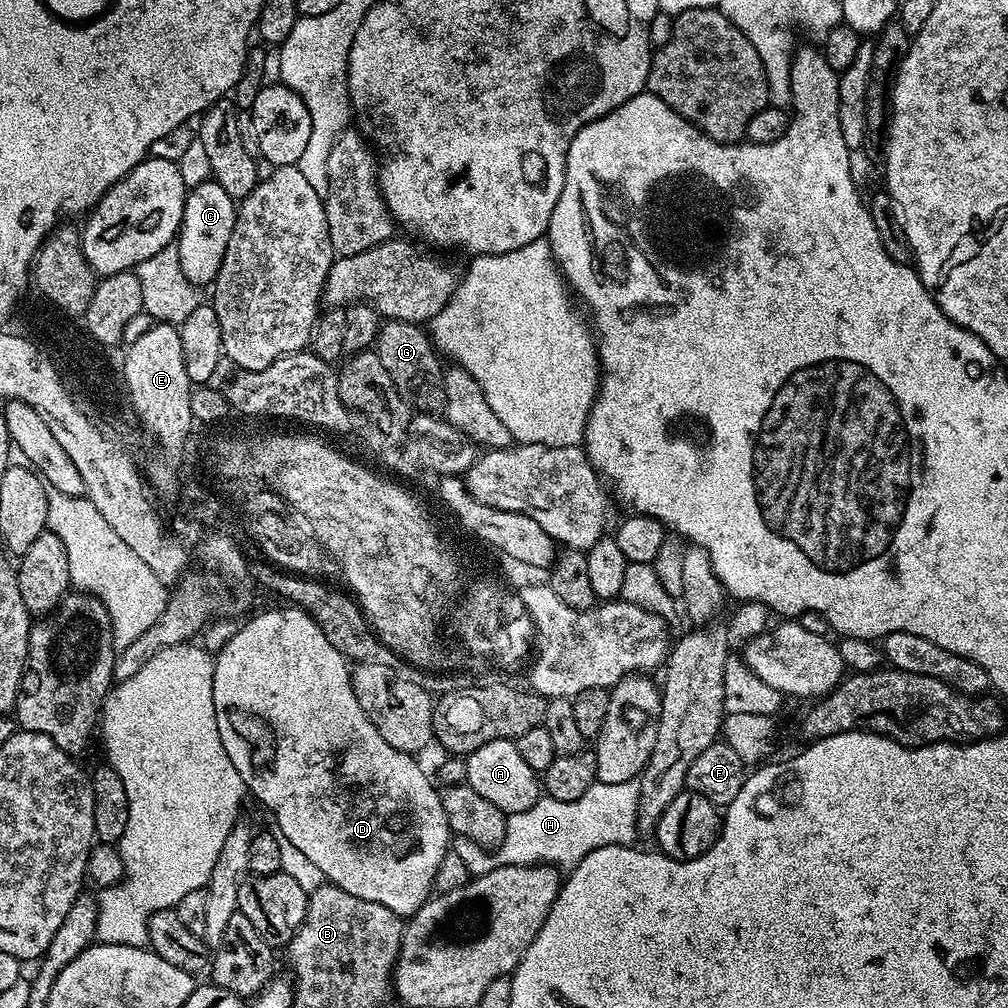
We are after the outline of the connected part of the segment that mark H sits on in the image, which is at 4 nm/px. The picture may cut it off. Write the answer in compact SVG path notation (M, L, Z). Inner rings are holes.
M639 779L613 784L592 784L582 798L574 802L558 802L541 798L530 806L530 810L511 813L504 821L504 837L495 848L484 848L476 840L456 836L450 848L466 862L473 877L485 876L490 870L502 866L526 866L538 864L557 870L571 870L594 850L602 846L631 845L637 839Z

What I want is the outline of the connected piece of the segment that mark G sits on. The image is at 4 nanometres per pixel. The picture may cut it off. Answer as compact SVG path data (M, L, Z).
M384 320L376 336L374 351L382 366L386 366L386 374L390 374L394 390L398 390L417 413L443 413L446 402L445 367L440 364L441 357L436 351L436 345L432 343L431 335L421 325L407 324L401 320Z

